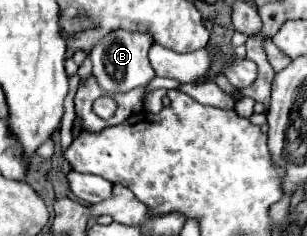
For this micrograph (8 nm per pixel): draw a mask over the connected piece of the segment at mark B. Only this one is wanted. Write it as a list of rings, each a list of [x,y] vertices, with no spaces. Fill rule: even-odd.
[[[117,30],[115,34],[103,38],[103,42],[99,42],[89,56],[97,84],[107,90],[107,94],[125,94],[133,88],[147,86],[155,78],[155,72],[147,60],[147,50],[151,44],[153,42],[147,34],[127,34],[125,30]]]

